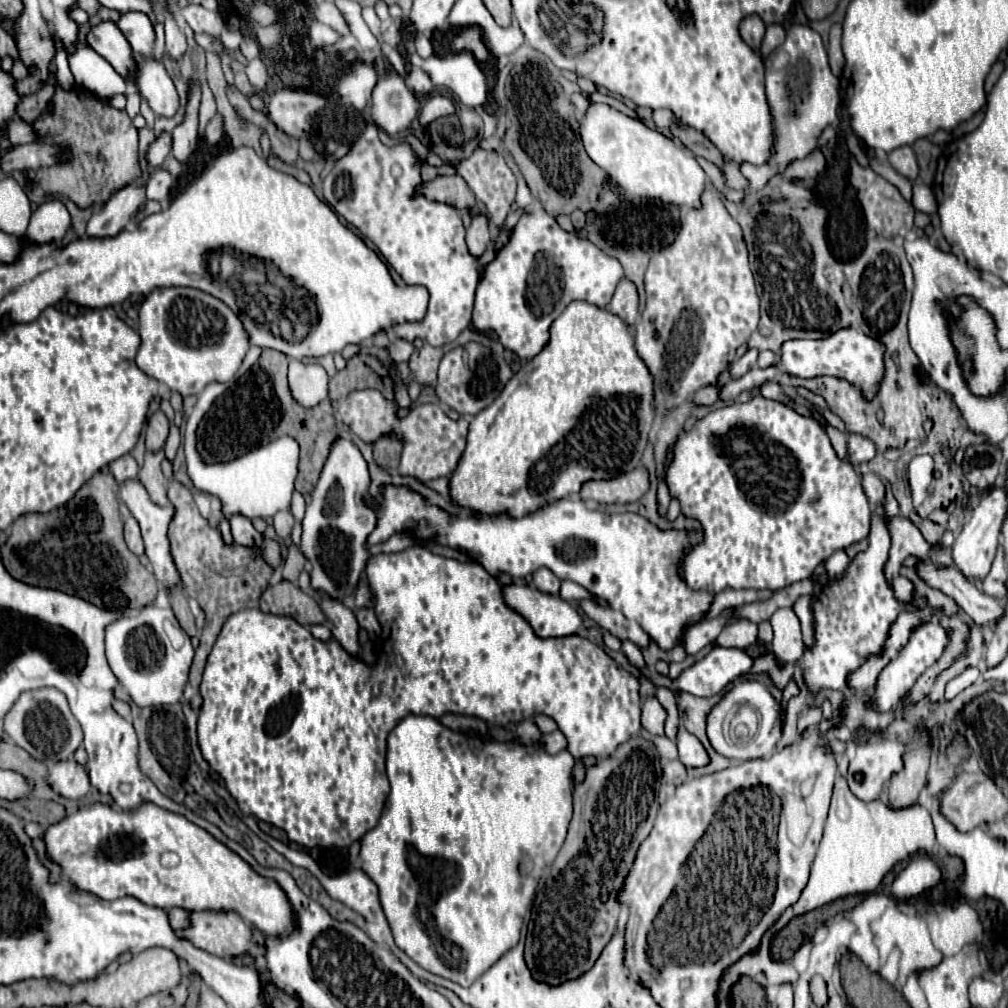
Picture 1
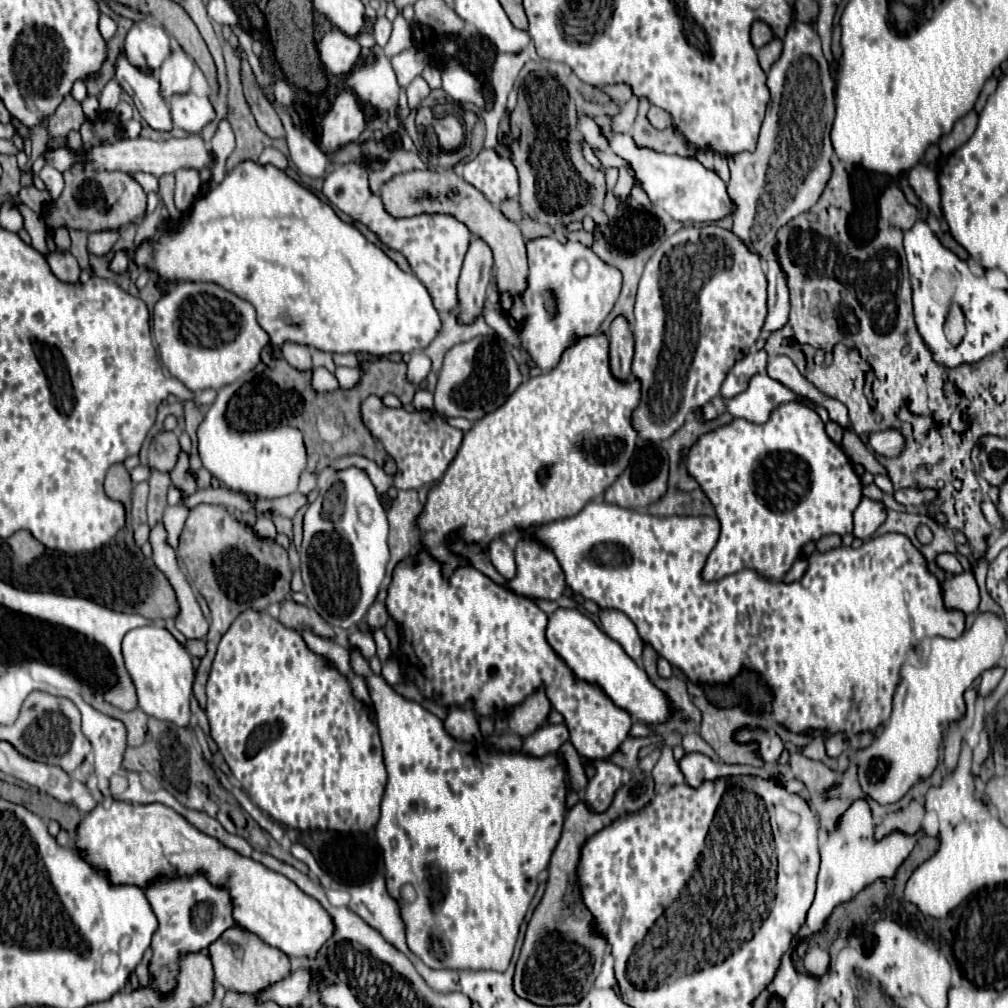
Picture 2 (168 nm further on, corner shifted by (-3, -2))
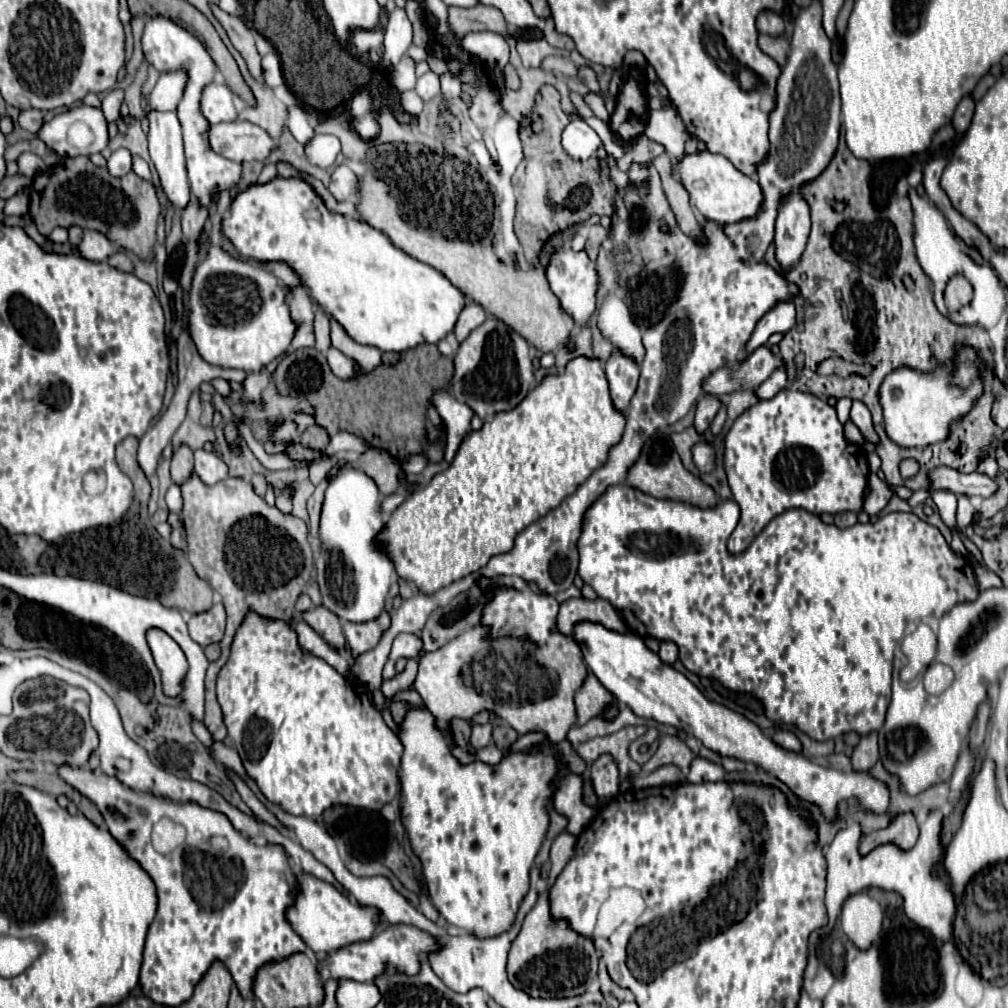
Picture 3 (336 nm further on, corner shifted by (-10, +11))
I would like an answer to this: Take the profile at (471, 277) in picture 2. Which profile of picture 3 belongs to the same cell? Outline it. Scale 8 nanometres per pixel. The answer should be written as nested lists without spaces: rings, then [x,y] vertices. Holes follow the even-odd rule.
[[[469,300],[467,306],[463,308],[463,312],[459,314],[459,320],[457,320],[457,326],[455,326],[457,342],[463,342],[469,336],[469,332],[473,328],[477,328],[483,320],[485,320],[485,310],[479,304]]]

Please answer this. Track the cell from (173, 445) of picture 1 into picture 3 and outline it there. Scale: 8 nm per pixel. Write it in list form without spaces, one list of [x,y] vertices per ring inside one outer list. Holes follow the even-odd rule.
[[[193,474],[181,486],[181,492],[183,492],[183,500],[185,500],[183,510],[181,510],[181,520],[187,530],[189,562],[213,590],[221,592],[223,604],[227,610],[227,630],[225,630],[225,638],[219,644],[221,658],[217,662],[209,664],[207,678],[205,678],[205,720],[217,720],[217,718],[223,720],[221,706],[215,698],[215,680],[217,680],[219,670],[225,666],[225,662],[229,658],[233,636],[249,612],[255,612],[263,618],[291,622],[295,602],[301,596],[301,592],[305,590],[305,586],[309,584],[311,570],[313,570],[313,552],[311,552],[311,544],[307,540],[309,530],[301,518],[297,518],[293,514],[283,514],[281,510],[277,510],[277,506],[269,506],[265,502],[265,498],[255,494],[251,484],[245,482],[243,478],[227,478],[227,480],[217,482],[215,486],[205,486],[197,478],[197,474]]]

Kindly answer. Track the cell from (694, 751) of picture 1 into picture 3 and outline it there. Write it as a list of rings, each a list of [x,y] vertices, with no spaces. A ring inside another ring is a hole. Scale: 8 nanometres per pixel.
[[[695,758],[691,764],[691,770],[687,774],[689,784],[699,784],[699,782],[721,782],[725,776],[723,768],[705,760],[705,758]]]

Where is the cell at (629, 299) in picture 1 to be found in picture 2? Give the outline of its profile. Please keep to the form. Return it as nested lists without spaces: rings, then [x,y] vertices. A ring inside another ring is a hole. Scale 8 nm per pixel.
[[[618,315],[610,323],[610,369],[614,377],[628,379],[634,357],[634,335],[628,319]]]

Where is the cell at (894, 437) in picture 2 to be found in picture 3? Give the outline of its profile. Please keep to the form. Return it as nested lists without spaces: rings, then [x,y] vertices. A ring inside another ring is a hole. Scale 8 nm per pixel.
[[[955,346],[953,362],[937,364],[929,372],[899,366],[879,386],[879,402],[883,408],[883,426],[887,436],[903,448],[925,448],[949,438],[951,422],[963,418],[983,394],[985,360],[973,346]]]

